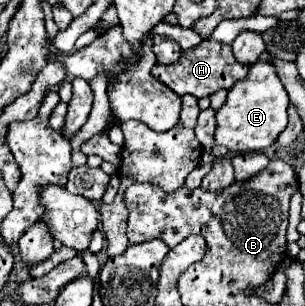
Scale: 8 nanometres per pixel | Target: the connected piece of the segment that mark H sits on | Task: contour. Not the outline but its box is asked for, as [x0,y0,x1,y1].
[152,41,248,99]

